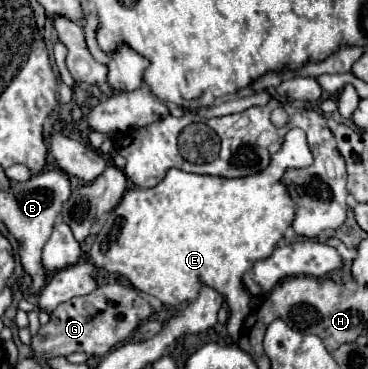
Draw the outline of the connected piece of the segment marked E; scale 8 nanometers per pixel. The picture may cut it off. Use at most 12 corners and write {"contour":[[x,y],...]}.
{"contour":[[290,129],[270,167],[170,169],[126,191],[98,269],[166,305],[204,285],[250,313],[242,275],[294,219],[280,177],[312,165]]}

